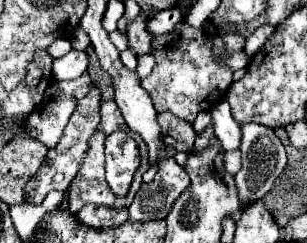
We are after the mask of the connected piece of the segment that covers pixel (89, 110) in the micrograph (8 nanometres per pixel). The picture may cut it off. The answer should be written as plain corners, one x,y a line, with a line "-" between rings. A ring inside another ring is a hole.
92,85
90,93
84,99
78,101
78,105
76,105
66,129
64,129
64,135
62,135
60,143
54,149
48,151
48,155
42,161
42,167
38,169
38,173
26,183
26,203
40,205
50,191
66,191
68,189
68,185
72,183
72,179
78,173
82,157
88,151
88,139
94,135
94,131
96,131
96,127
100,123
100,101
102,101
100,87

